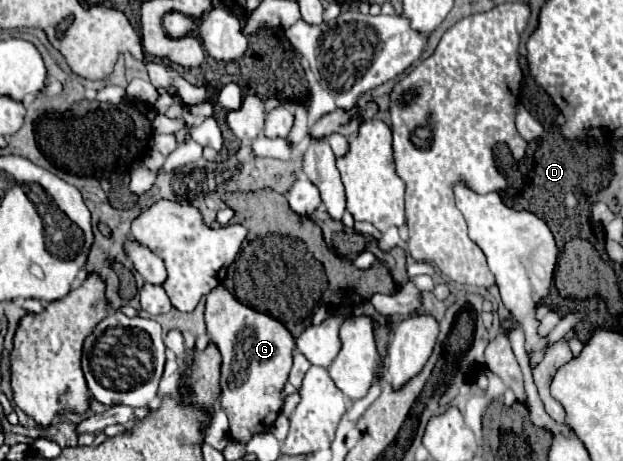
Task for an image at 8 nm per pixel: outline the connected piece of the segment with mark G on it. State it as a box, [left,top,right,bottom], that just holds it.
[205,284,295,444]

